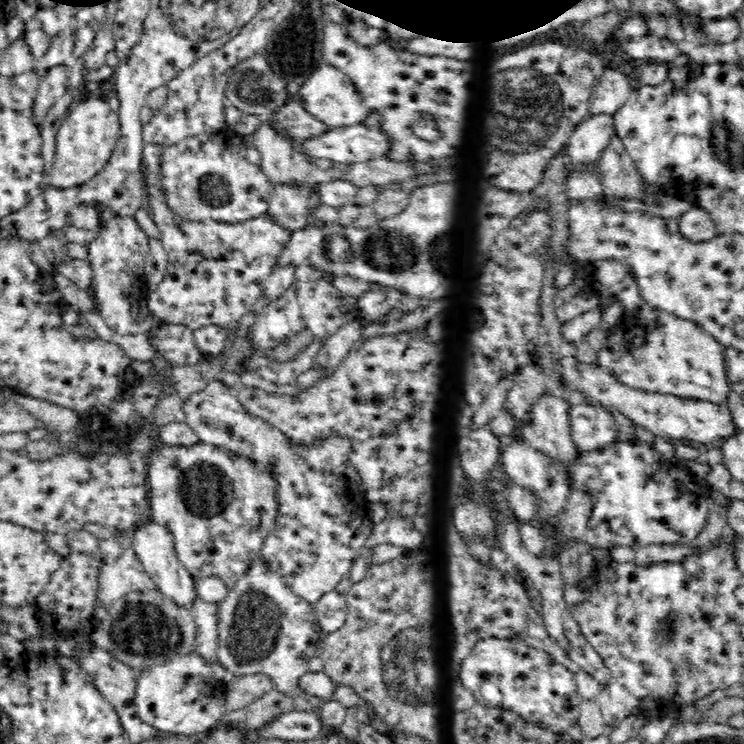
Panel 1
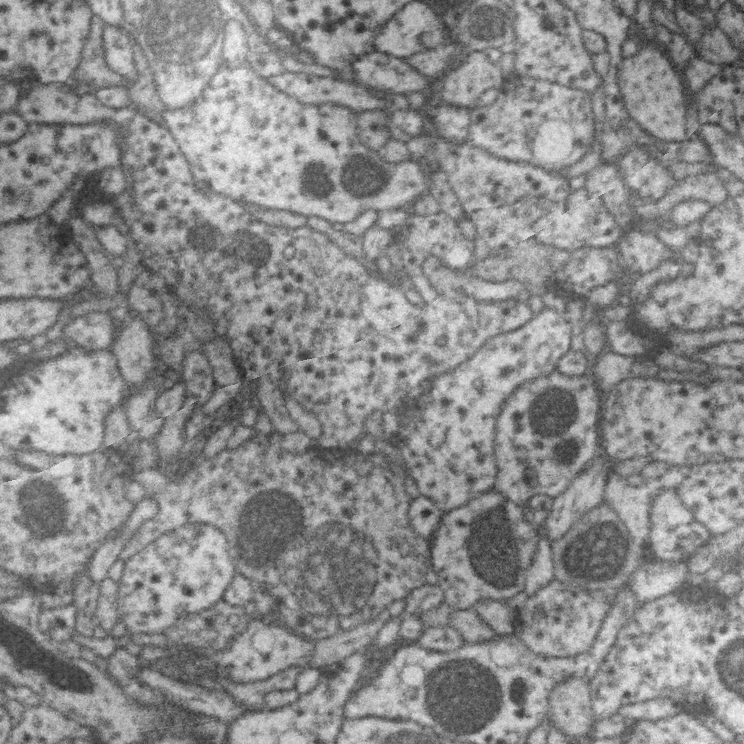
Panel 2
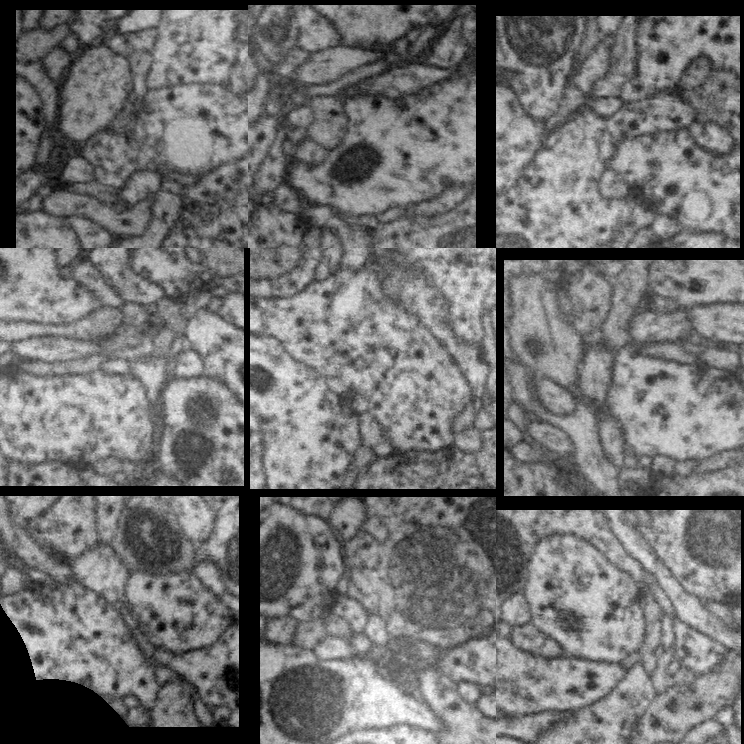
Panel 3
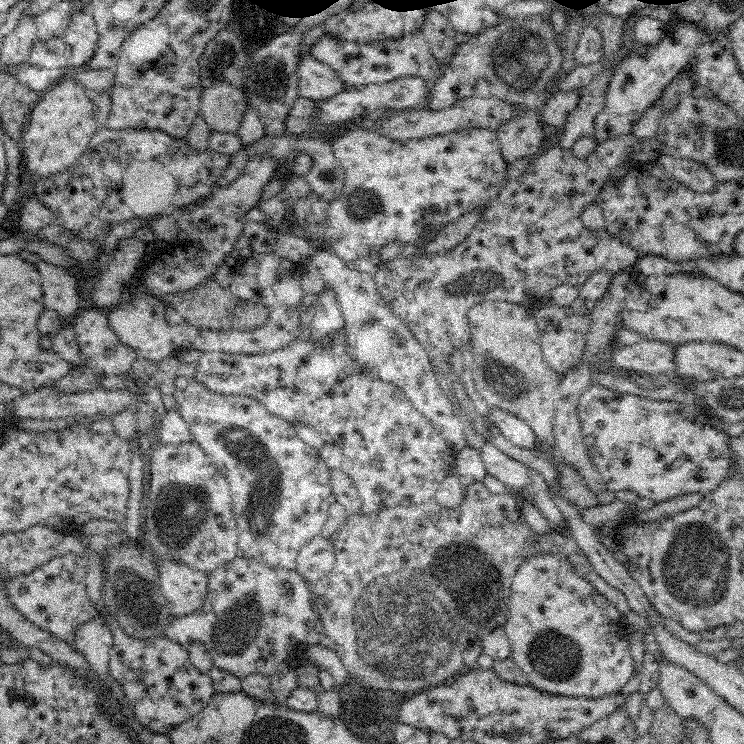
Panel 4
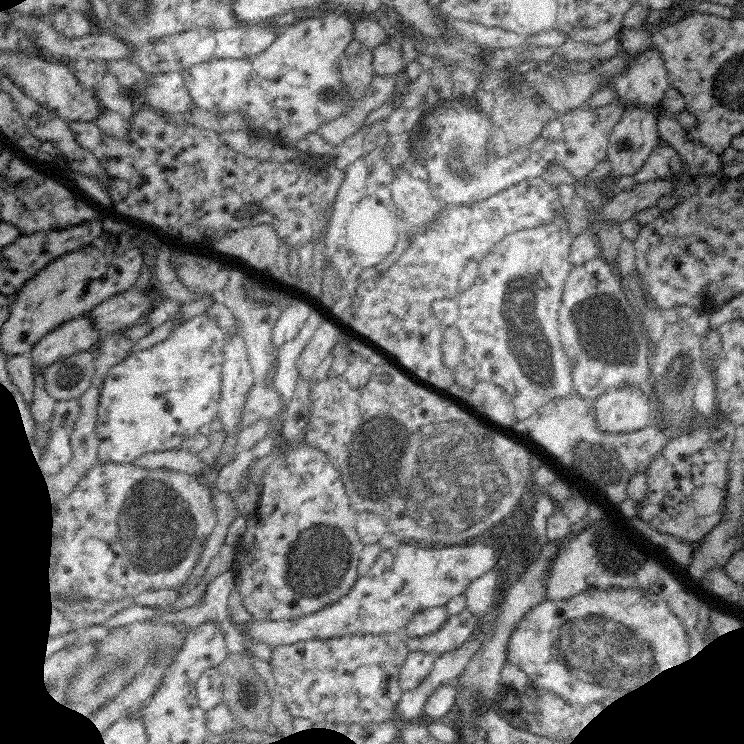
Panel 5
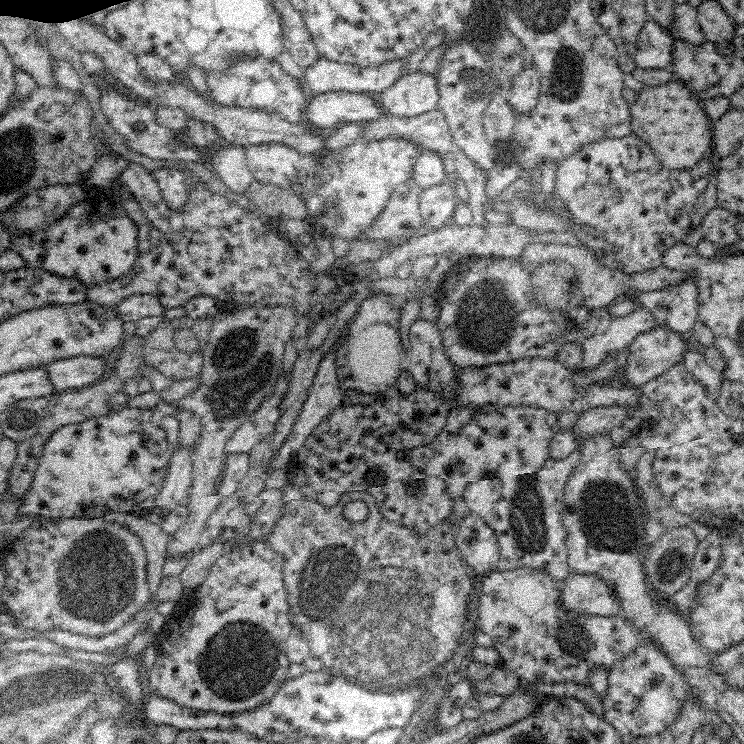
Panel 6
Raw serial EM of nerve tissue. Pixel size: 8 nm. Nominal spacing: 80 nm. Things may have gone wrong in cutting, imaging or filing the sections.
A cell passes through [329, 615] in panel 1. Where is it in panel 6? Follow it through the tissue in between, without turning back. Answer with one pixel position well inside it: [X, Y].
[476, 543]

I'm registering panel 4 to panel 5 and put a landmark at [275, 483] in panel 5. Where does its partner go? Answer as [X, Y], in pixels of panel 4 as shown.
[570, 567]

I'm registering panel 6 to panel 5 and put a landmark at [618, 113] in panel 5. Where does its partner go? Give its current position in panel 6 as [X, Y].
[644, 324]

